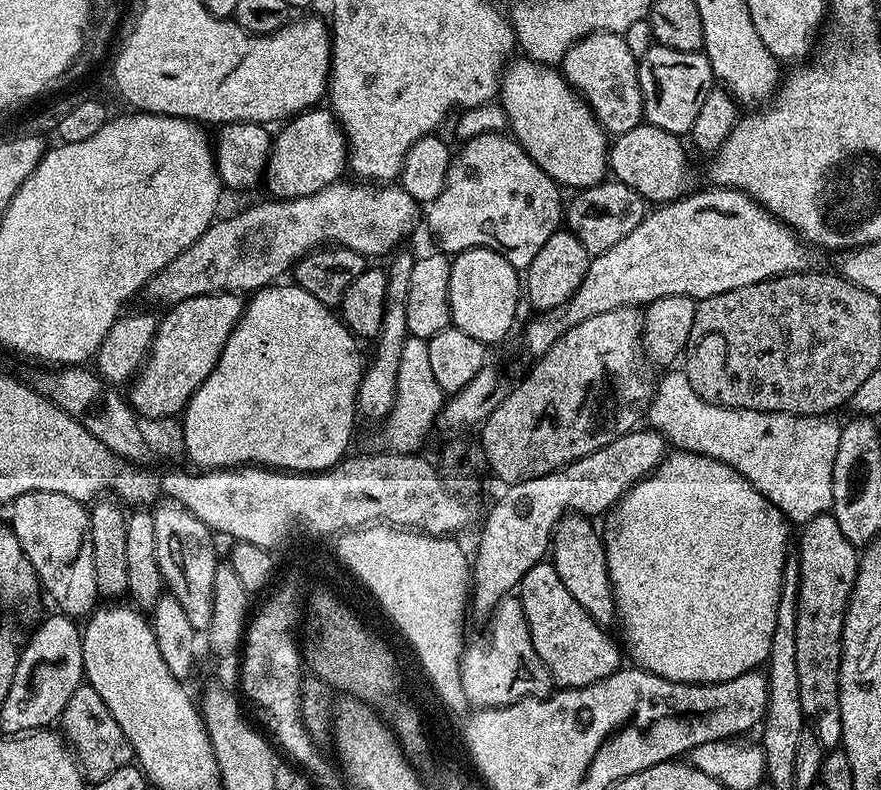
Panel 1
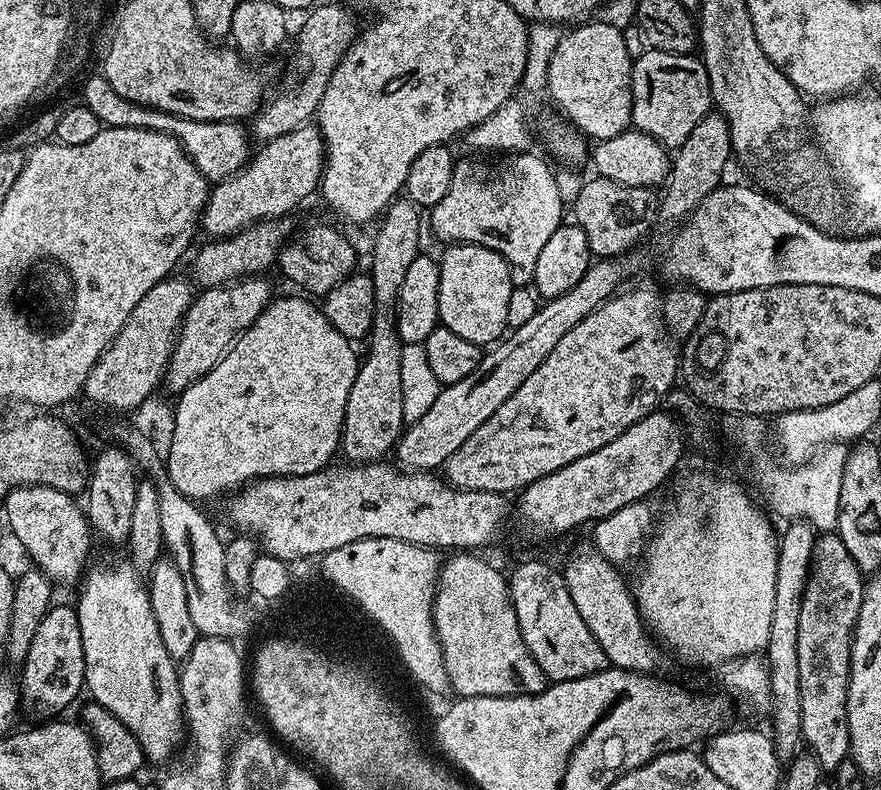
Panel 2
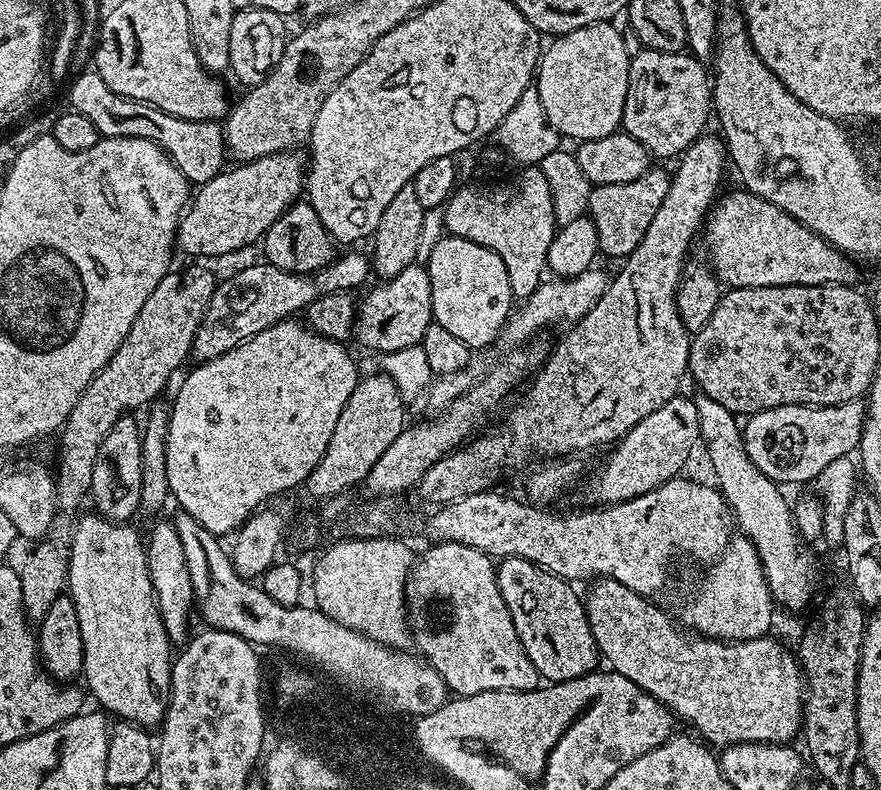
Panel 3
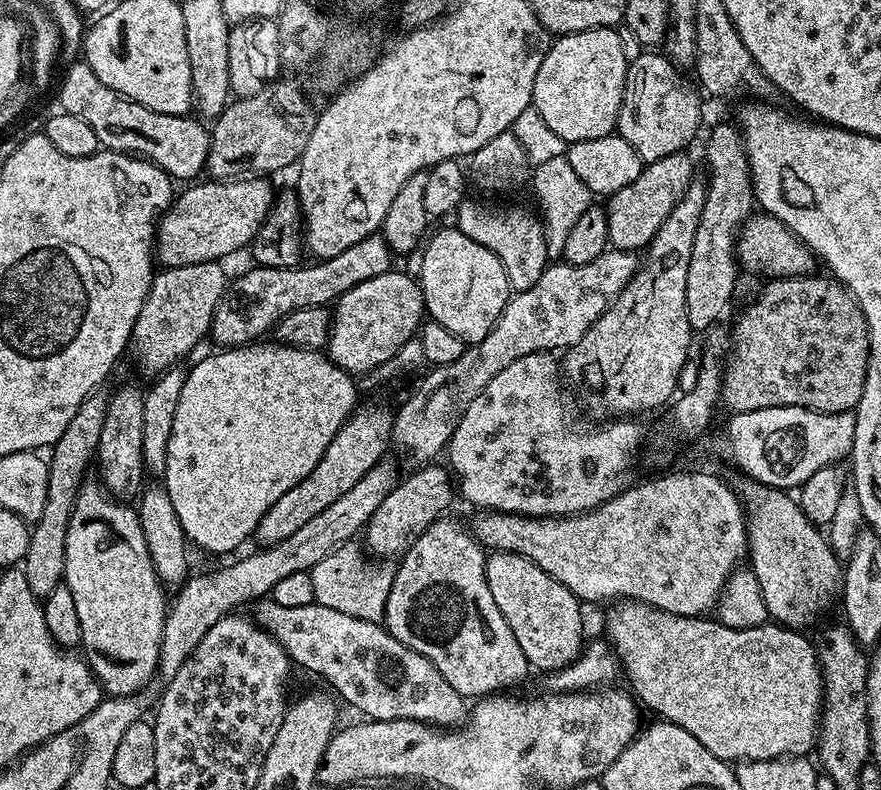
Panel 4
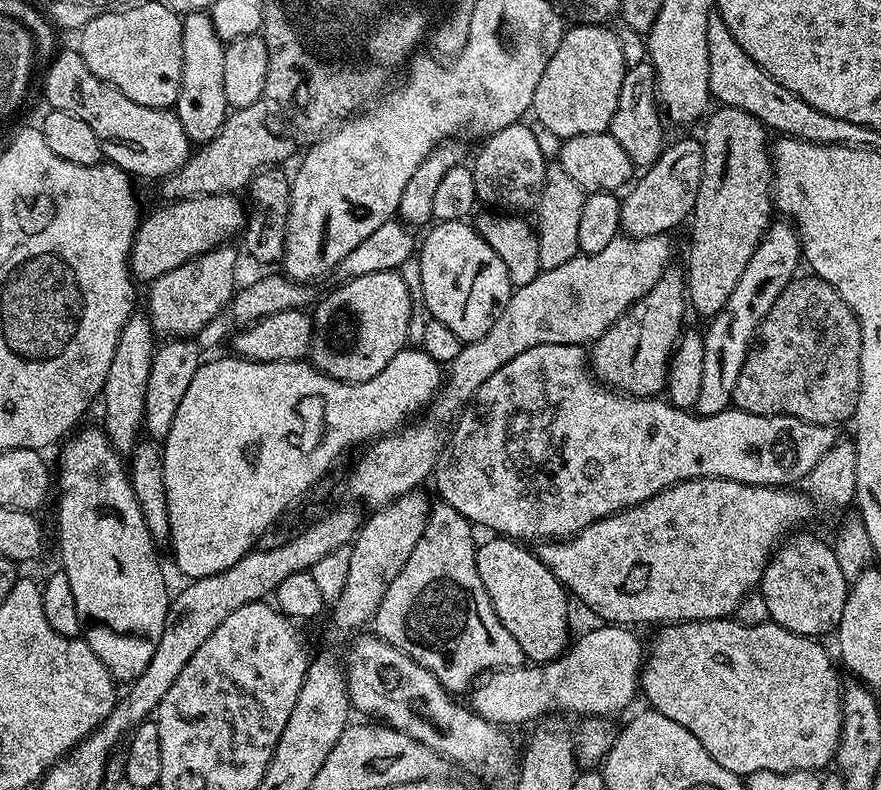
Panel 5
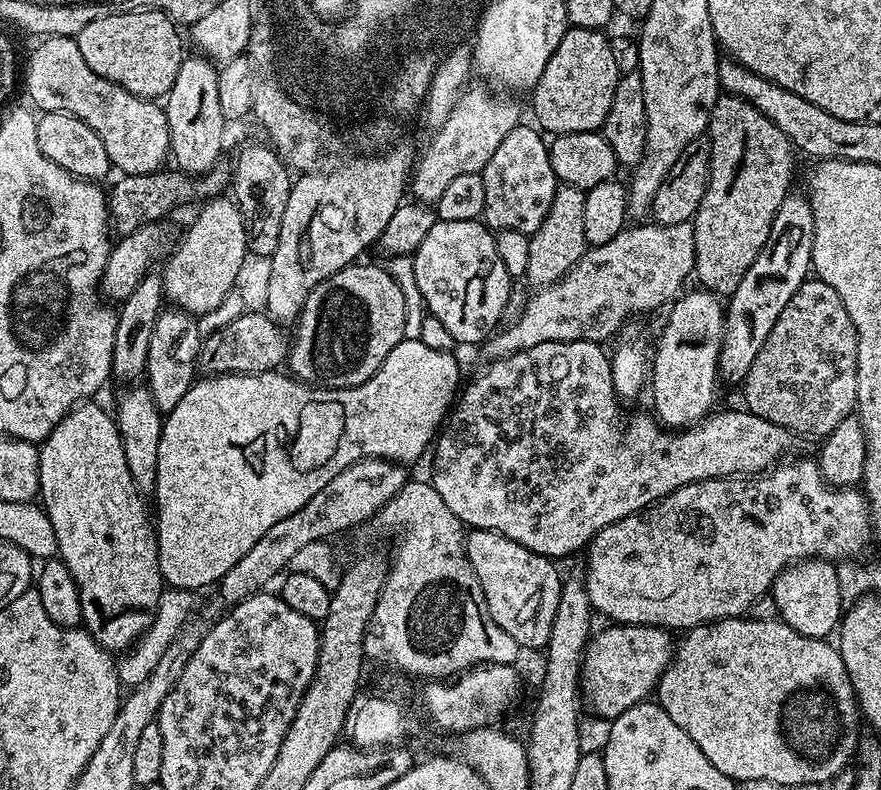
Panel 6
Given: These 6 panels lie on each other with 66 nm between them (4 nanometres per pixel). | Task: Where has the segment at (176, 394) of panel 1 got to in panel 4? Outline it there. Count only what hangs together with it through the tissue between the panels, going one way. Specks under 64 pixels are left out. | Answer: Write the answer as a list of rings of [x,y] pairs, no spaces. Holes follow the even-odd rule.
[[[373,234],[354,242],[354,246],[334,254],[329,260],[316,260],[309,268],[261,268],[253,266],[246,274],[233,279],[215,308],[209,332],[211,341],[219,347],[239,347],[259,341],[273,331],[286,314],[294,310],[323,308],[339,300],[346,290],[354,290],[358,282],[378,278],[393,267],[394,253],[388,248],[383,235]]]

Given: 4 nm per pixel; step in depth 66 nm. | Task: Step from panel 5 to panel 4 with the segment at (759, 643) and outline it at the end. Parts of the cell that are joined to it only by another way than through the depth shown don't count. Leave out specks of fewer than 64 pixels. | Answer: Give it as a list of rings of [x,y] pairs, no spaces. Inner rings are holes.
[[[617,600],[611,605],[612,608],[605,614],[604,632],[616,659],[620,661],[623,675],[628,675],[631,691],[635,699],[645,709],[657,712],[661,721],[682,726],[710,754],[714,754],[719,760],[739,762],[741,760],[773,760],[779,756],[804,756],[813,751],[820,730],[820,709],[824,703],[824,679],[820,676],[820,659],[816,656],[813,641],[804,637],[805,633],[783,627],[775,622],[765,622],[753,628],[731,628],[720,623],[716,618],[701,618],[698,616],[683,616],[682,614],[670,614],[666,610],[658,610],[649,604],[643,604],[640,600]]]

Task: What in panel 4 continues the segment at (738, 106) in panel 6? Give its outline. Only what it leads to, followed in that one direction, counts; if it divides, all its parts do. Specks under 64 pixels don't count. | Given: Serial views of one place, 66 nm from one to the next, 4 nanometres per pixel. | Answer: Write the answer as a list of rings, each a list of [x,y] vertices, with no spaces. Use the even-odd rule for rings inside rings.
[[[735,123],[720,124],[708,136],[708,176],[706,175],[706,202],[702,206],[702,218],[698,222],[698,234],[694,234],[694,251],[690,253],[690,270],[686,277],[686,318],[697,333],[704,334],[721,323],[724,311],[732,304],[736,292],[736,237],[743,221],[754,212],[752,171],[744,149],[744,137]]]

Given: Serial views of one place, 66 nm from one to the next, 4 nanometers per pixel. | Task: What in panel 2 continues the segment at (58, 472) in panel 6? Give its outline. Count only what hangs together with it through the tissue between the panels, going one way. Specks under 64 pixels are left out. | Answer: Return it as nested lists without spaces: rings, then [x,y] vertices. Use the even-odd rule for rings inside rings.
[[[124,558],[112,566],[94,564],[87,569],[79,585],[80,601],[75,601],[74,604],[78,614],[78,626],[82,630],[87,695],[92,695],[89,697],[95,703],[103,706],[125,724],[130,734],[141,744],[149,761],[153,760],[156,764],[162,763],[163,760],[171,761],[172,754],[175,750],[177,753],[178,745],[186,736],[177,661],[172,660],[170,654],[166,654],[166,646],[162,643],[162,637],[158,635],[158,622],[154,622],[154,610],[150,610],[148,589],[145,581],[140,581],[141,573],[138,569]]]

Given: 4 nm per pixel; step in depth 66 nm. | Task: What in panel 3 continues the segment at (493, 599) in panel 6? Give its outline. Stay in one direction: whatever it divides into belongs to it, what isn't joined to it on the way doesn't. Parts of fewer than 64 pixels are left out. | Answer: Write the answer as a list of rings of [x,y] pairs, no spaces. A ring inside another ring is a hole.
[[[509,556],[499,561],[496,570],[498,590],[502,590],[502,598],[512,615],[514,630],[518,630],[518,638],[534,666],[540,672],[541,677],[548,682],[561,680],[573,680],[582,678],[589,672],[595,672],[598,668],[598,653],[594,634],[590,630],[588,615],[584,613],[583,599],[578,595],[571,583],[555,576],[552,572],[542,570],[537,564],[526,562],[522,558]]]

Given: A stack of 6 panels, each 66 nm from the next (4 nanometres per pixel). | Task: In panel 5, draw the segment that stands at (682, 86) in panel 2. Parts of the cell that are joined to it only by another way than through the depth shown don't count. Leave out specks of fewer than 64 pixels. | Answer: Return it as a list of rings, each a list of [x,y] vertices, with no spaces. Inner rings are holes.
[[[645,62],[628,68],[622,78],[622,91],[618,94],[618,110],[614,110],[612,119],[612,137],[626,150],[637,169],[647,170],[652,167],[665,150],[664,124],[662,109],[656,95],[656,74],[651,64]]]

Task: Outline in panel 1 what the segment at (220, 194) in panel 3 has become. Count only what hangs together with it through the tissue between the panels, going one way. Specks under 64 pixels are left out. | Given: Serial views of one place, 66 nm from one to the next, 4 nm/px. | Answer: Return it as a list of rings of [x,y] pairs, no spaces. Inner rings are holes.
[[[327,107],[309,108],[308,111],[291,117],[281,128],[284,129],[278,134],[276,132],[271,141],[266,169],[266,184],[268,182],[268,188],[272,191],[273,197],[292,200],[295,196],[314,194],[326,186],[337,183],[343,177],[340,175],[346,172],[348,165],[348,142],[344,139],[344,131],[340,129],[340,124]]]

